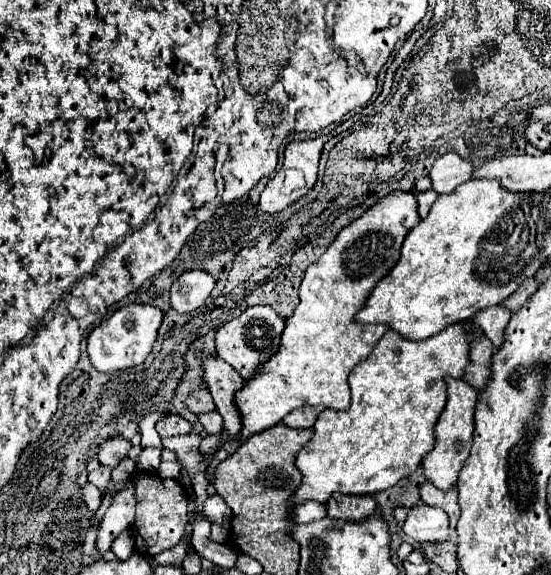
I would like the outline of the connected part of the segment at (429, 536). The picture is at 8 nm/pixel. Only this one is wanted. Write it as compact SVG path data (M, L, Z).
M417 503L411 507L403 523L403 531L411 539L415 539L419 545L451 539L449 519L445 511L441 511L439 507L429 507L425 503Z

